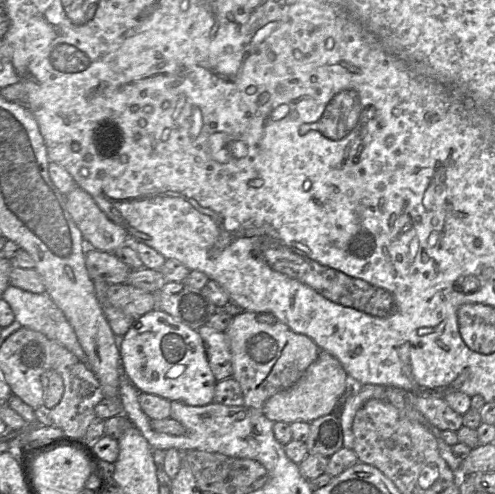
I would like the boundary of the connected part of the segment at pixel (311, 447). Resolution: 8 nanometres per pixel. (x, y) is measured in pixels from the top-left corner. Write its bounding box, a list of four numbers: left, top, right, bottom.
[305,411,343,457]

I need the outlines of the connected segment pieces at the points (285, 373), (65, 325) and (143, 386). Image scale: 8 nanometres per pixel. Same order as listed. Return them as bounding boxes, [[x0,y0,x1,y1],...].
[[224,311,319,410],[1,285,88,365],[120,309,217,406]]

